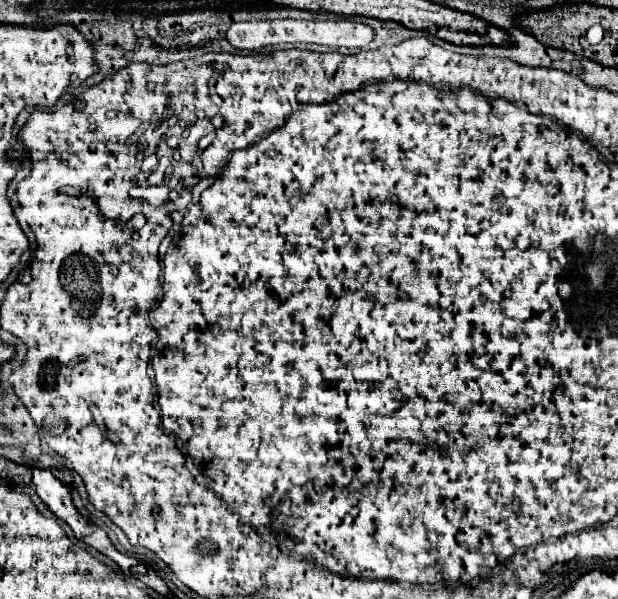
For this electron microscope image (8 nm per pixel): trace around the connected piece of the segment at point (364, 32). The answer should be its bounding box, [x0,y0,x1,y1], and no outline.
[226,19,374,51]

